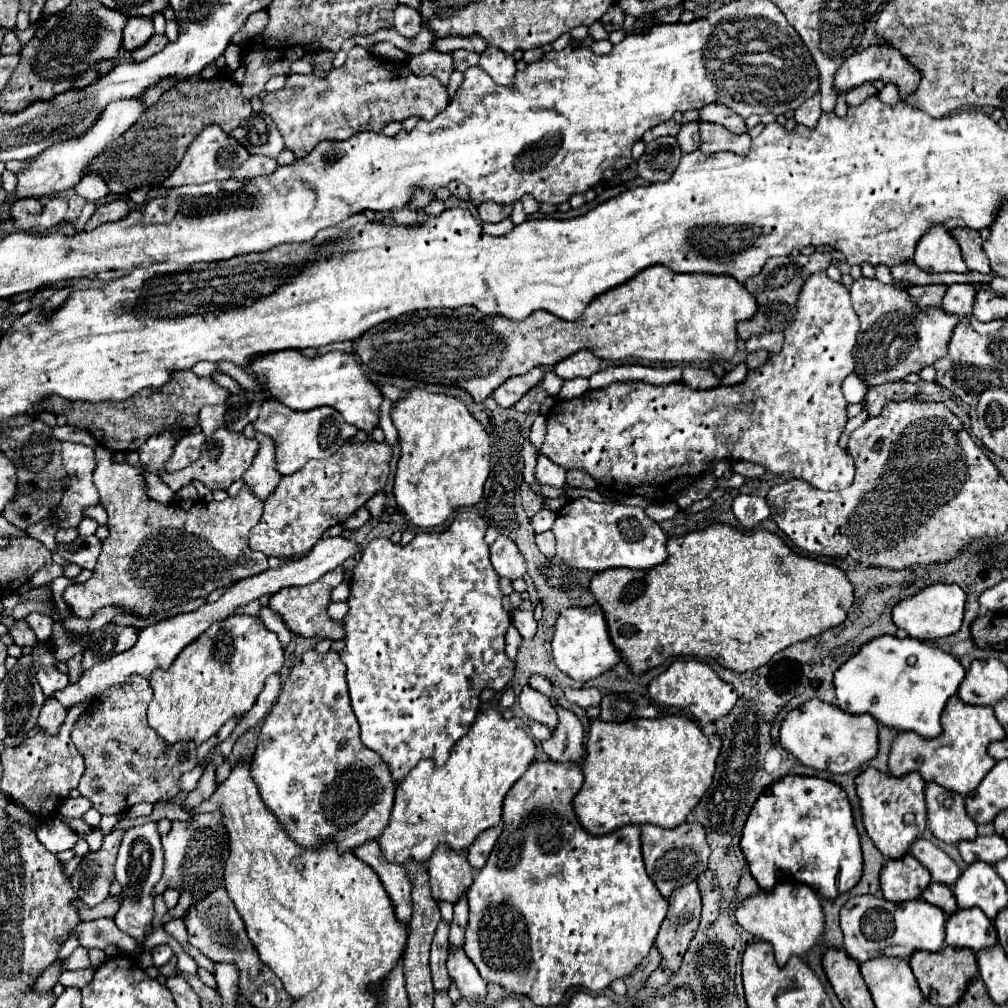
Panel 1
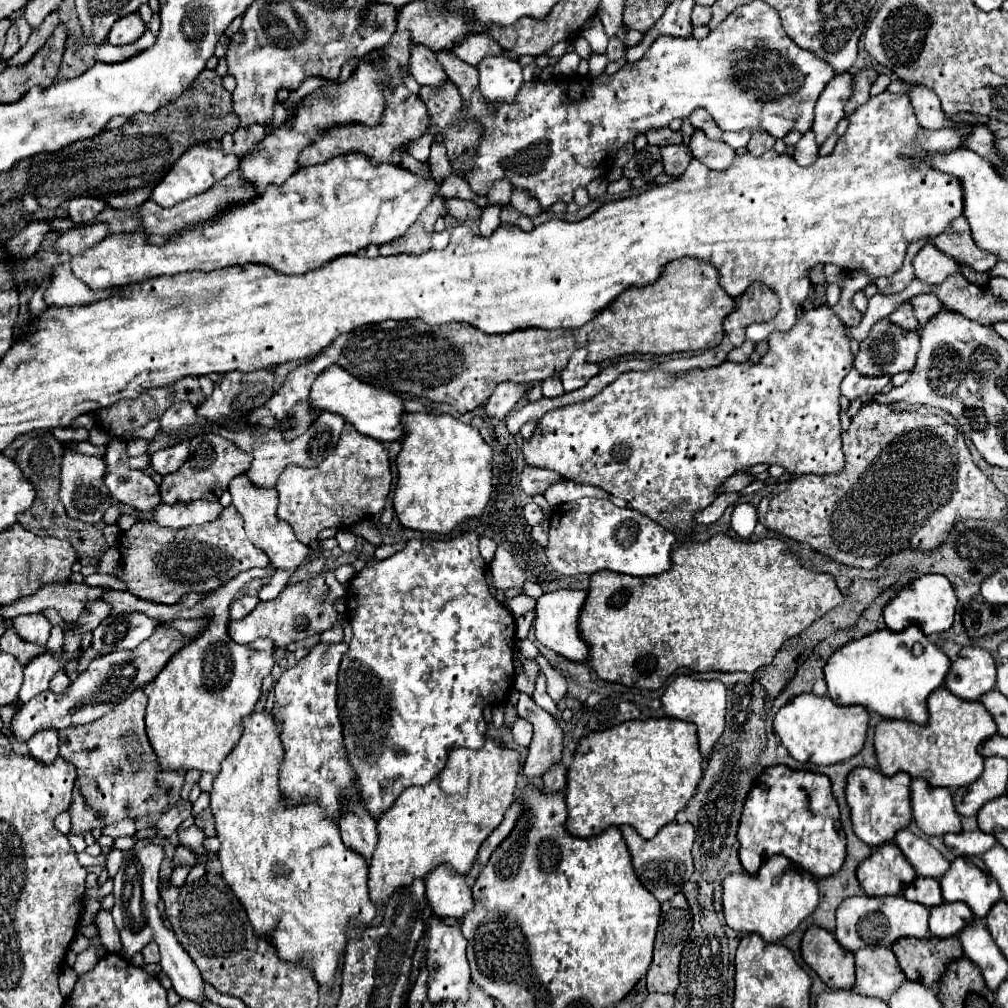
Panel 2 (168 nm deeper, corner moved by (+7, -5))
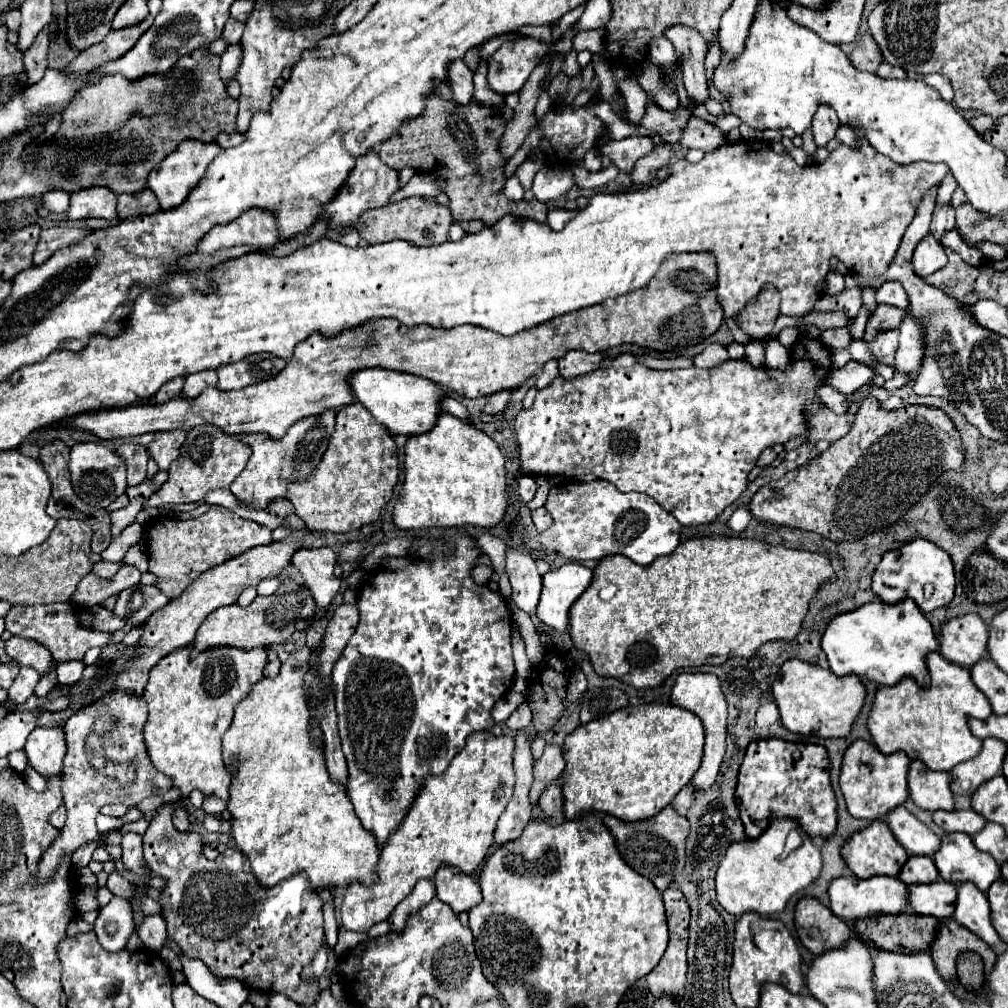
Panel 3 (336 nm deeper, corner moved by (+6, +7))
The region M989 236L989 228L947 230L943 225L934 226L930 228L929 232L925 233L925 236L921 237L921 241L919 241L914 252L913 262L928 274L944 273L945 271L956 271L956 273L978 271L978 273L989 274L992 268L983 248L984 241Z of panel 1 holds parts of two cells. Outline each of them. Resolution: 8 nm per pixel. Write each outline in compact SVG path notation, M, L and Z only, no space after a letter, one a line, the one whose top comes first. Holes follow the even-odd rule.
M943 225L930 228L929 232L921 237L914 252L913 262L928 274L969 271L958 242Z
M955 228L949 230L949 233L958 242L969 271L978 271L978 273L982 274L989 274L992 271L988 256L983 248L984 241L990 236L989 228Z

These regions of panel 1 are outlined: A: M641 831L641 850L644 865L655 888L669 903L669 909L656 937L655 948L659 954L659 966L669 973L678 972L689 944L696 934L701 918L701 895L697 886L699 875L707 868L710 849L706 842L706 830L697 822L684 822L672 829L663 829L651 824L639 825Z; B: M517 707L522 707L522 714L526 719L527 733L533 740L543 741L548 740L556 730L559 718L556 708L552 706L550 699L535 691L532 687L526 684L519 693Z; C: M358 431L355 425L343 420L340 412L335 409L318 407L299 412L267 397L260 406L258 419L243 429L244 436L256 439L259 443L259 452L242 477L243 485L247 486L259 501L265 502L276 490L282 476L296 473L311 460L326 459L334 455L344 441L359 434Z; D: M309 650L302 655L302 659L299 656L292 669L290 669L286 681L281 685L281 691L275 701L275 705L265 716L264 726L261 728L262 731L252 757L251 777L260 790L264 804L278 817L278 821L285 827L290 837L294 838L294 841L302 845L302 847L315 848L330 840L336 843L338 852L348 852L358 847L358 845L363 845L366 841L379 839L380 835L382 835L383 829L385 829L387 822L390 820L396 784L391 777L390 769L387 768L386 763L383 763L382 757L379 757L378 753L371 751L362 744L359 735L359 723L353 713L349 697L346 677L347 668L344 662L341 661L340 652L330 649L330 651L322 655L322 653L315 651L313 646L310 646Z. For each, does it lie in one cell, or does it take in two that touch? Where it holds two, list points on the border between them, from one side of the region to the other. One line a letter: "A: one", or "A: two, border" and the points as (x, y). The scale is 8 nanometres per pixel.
A: two, border (696, 882), (692, 881), (687, 884), (681, 884), (667, 899)
B: two, border (526, 720), (538, 720), (552, 732)
C: two, border (253, 424), (253, 428), (265, 435), (273, 444), (274, 467), (282, 475)
D: one

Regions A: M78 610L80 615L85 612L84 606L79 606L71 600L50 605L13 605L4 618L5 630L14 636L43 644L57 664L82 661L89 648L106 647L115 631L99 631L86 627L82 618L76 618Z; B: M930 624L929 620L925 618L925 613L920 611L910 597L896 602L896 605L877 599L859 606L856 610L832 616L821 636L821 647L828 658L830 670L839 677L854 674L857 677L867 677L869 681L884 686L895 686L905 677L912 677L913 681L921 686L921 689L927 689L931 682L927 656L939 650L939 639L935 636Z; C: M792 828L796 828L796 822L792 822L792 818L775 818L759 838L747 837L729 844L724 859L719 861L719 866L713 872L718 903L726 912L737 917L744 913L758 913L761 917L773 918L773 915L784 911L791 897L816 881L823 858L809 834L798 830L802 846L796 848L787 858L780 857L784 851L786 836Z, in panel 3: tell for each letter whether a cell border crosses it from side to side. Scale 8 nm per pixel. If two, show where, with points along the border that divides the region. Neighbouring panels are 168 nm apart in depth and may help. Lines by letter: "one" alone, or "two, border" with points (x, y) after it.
A: one
B: one
C: one

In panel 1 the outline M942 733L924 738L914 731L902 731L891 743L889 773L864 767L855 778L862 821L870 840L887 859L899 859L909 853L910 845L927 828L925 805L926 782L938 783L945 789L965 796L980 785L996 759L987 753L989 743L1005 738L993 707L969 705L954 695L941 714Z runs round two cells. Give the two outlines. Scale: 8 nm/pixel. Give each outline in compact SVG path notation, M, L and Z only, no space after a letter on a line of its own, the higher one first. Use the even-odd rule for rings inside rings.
M954 695L946 703L941 714L942 733L938 737L924 738L914 731L902 731L891 743L888 756L889 773L902 777L905 773L917 772L925 782L938 783L945 789L965 796L980 785L996 759L987 753L989 743L1005 738L1005 729L1000 725L993 707L969 705Z
M864 767L855 778L855 788L860 800L862 821L870 840L887 859L899 859L909 853L910 845L923 835L927 828L925 785L917 772L902 777L882 773L873 767Z

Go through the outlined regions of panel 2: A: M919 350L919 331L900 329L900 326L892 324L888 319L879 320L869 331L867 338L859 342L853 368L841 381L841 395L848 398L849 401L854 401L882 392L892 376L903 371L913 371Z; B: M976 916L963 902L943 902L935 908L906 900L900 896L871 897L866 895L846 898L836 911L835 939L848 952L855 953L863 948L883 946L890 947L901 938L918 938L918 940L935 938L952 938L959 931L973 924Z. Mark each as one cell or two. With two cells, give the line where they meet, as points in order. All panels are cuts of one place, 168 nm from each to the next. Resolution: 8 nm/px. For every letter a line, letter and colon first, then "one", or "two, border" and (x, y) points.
A: two, border (853, 368), (863, 375), (888, 375), (890, 377)
B: two, border (930, 908), (927, 918), (927, 929), (932, 936)

